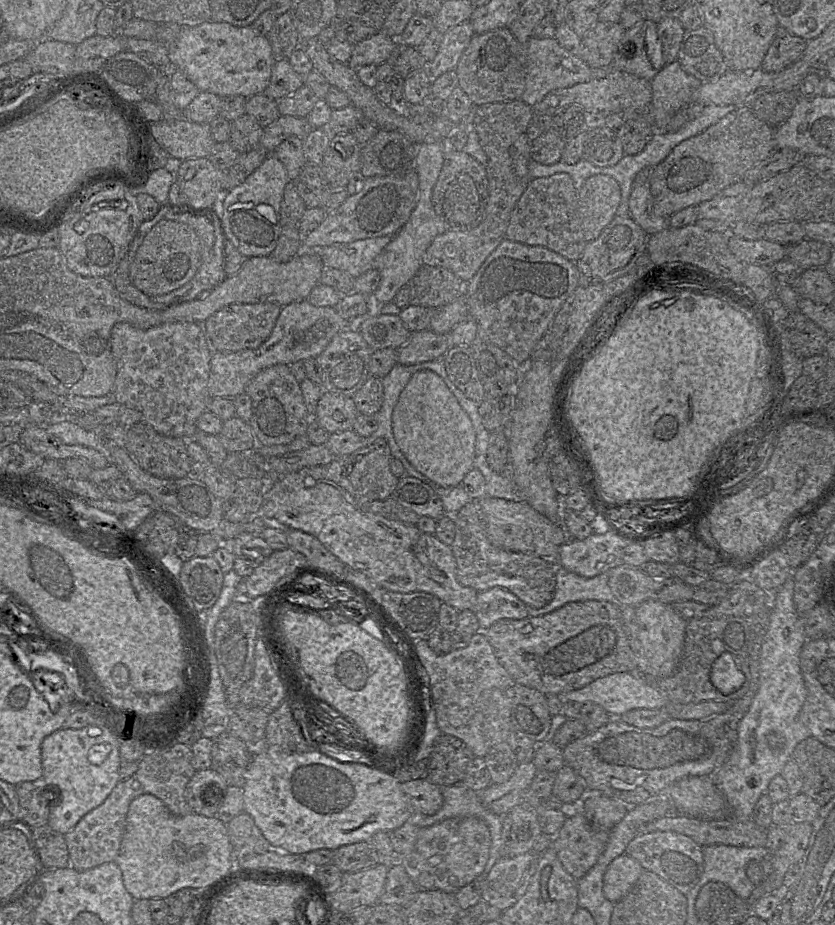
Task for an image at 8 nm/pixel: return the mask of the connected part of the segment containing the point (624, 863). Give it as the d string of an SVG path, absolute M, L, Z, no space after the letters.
M626 853L615 858L608 866L603 879L603 894L616 904L632 889L644 868Z

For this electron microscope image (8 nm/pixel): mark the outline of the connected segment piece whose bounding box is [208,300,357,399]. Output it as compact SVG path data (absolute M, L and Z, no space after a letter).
M307 300L283 306L270 336L258 348L238 352L216 351L212 355L208 381L209 398L234 399L245 393L247 384L266 368L278 364L290 366L298 361L317 358L336 334L347 328L354 328L356 323L341 317L334 307L316 307Z

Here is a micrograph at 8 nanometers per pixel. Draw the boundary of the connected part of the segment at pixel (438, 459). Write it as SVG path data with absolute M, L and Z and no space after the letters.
M420 370L412 375L406 387L401 392L398 402L394 407L392 413L392 432L394 435L394 439L399 446L402 453L405 455L410 464L420 473L440 485L441 487L455 487L459 486L465 477L465 475L474 468L474 452L475 452L475 443L476 443L476 434L473 428L472 422L464 411L464 409L460 406L457 398L453 395L453 393L449 390L443 379L437 375L436 373L430 370Z

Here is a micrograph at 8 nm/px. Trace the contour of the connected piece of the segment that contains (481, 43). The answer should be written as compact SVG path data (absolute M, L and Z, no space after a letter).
M509 27L474 35L455 70L458 86L467 93L475 106L521 100L526 87L526 44L519 42Z

